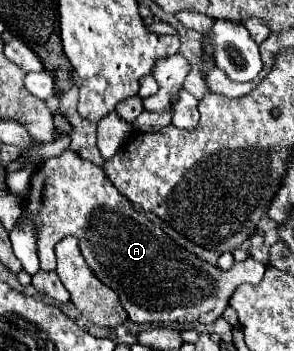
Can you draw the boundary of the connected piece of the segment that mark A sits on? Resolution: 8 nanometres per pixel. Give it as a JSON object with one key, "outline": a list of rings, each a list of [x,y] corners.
{"outline":[[[64,150],[60,156],[54,156],[46,162],[42,162],[32,178],[30,184],[22,196],[22,212],[18,218],[18,224],[32,222],[36,230],[36,246],[38,246],[38,260],[40,268],[46,272],[56,270],[56,244],[64,236],[76,236],[80,252],[88,264],[88,268],[96,274],[96,278],[110,286],[118,296],[122,306],[126,308],[132,322],[202,322],[210,324],[214,322],[228,306],[228,300],[232,292],[244,284],[244,282],[260,282],[266,266],[260,264],[254,258],[248,258],[244,262],[236,262],[230,272],[222,272],[218,266],[212,266],[188,250],[180,248],[176,242],[172,242],[162,228],[154,226],[142,212],[134,210],[132,202],[126,200],[112,184],[106,180],[102,168],[96,164],[82,160],[76,152]]]}

